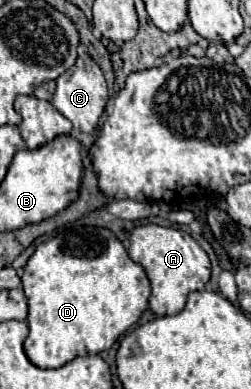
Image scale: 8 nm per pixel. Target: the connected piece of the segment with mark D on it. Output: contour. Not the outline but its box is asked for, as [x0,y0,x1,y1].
[23,223,151,369]

